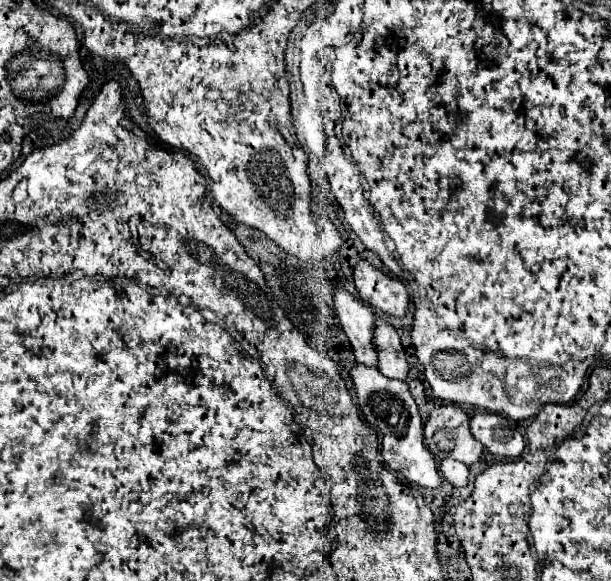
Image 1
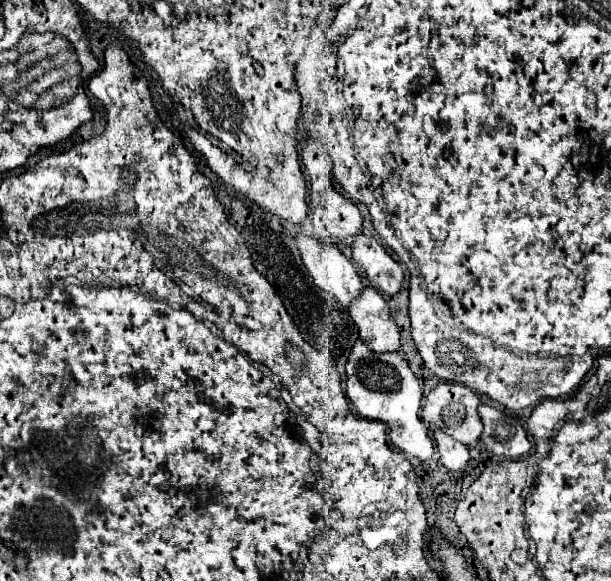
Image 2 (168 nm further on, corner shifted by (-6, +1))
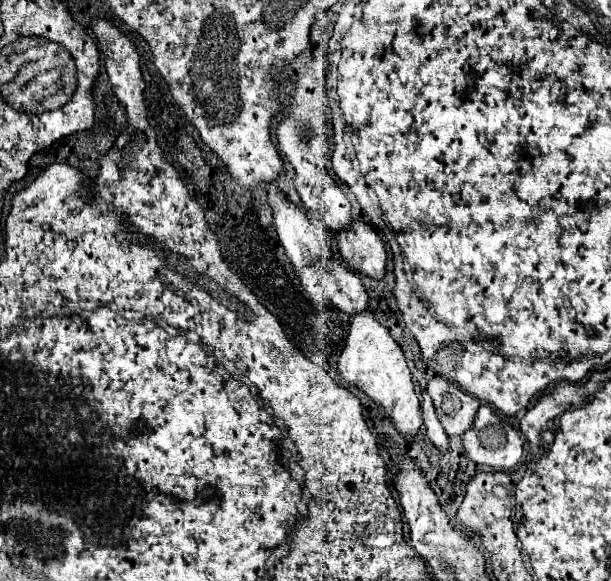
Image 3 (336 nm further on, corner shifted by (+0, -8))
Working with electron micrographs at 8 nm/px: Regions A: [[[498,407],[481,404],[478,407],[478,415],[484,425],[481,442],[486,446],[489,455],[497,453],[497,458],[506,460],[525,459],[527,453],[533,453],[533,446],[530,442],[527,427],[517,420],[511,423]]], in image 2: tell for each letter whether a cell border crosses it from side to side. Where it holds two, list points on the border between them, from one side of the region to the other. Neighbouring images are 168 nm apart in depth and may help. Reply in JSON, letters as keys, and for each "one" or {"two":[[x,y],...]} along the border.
{"A":"one"}

